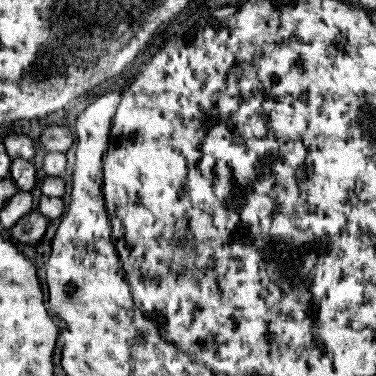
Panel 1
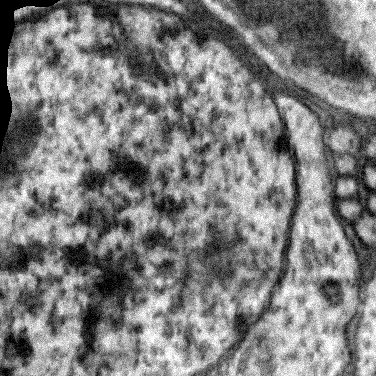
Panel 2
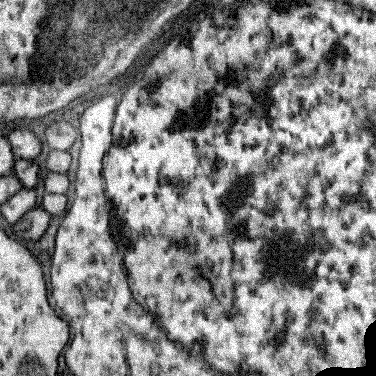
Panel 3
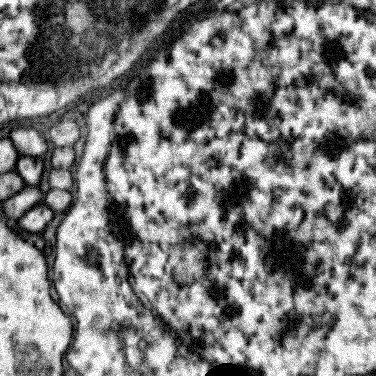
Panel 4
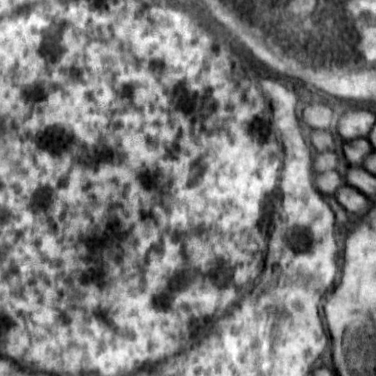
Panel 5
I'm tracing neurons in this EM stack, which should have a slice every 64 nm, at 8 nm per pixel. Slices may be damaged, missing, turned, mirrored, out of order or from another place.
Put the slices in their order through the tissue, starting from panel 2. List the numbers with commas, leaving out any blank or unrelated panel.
2, 1, 3, 4, 5

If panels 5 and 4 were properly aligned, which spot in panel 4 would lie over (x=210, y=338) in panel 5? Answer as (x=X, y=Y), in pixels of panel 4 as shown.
(x=186, y=348)

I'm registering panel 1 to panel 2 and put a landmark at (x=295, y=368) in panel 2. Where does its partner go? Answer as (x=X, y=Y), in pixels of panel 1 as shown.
(x=109, y=367)

